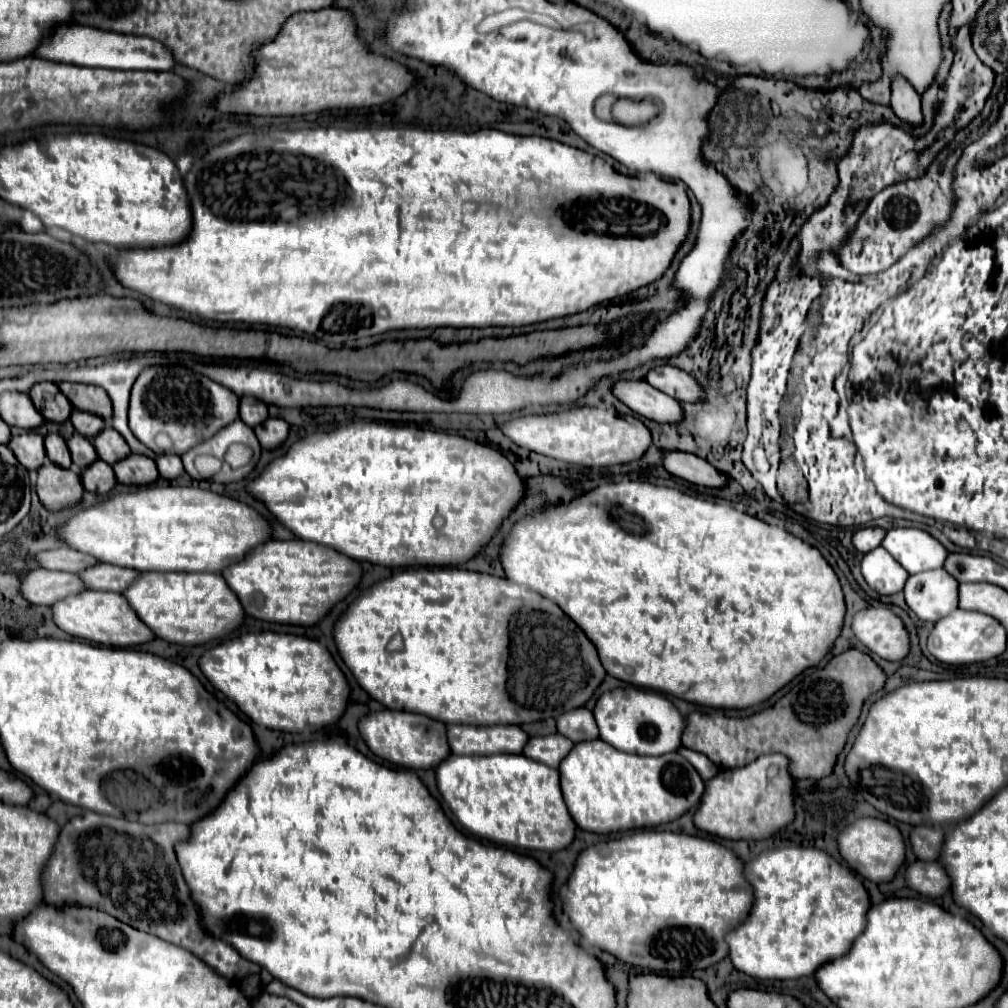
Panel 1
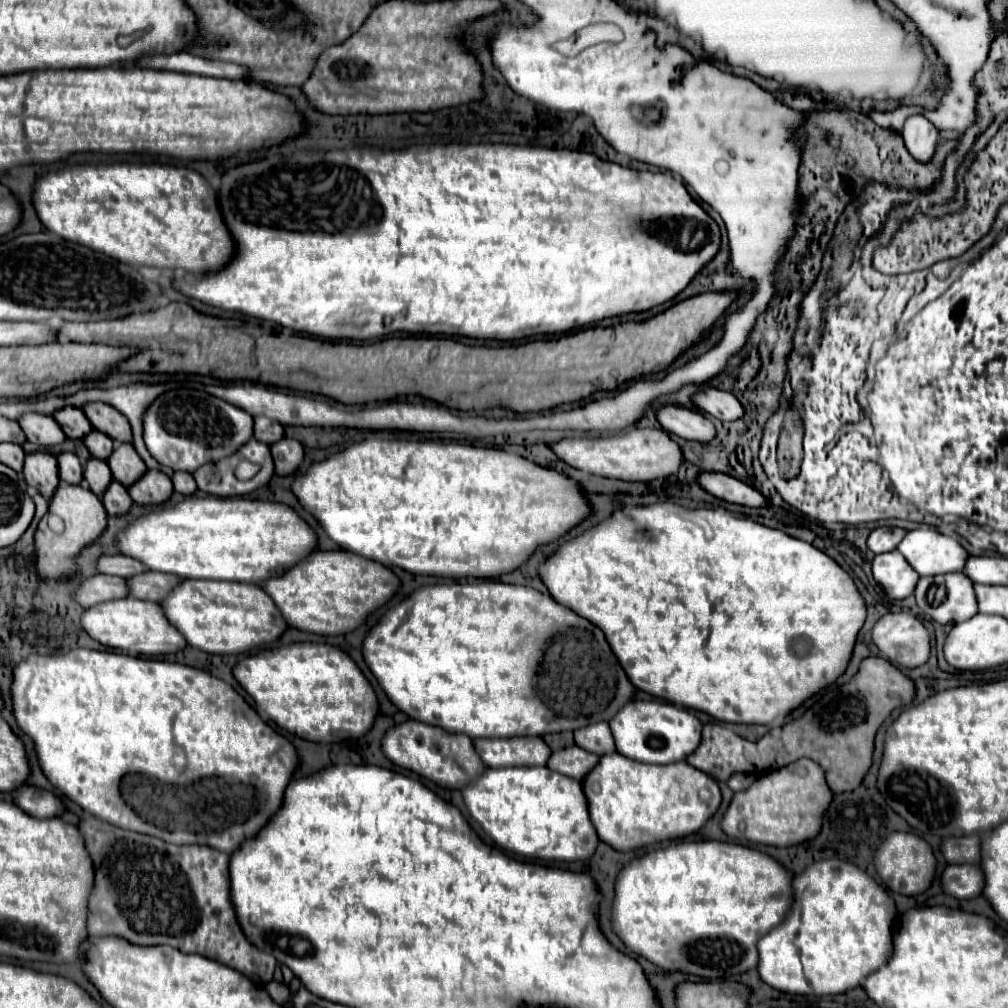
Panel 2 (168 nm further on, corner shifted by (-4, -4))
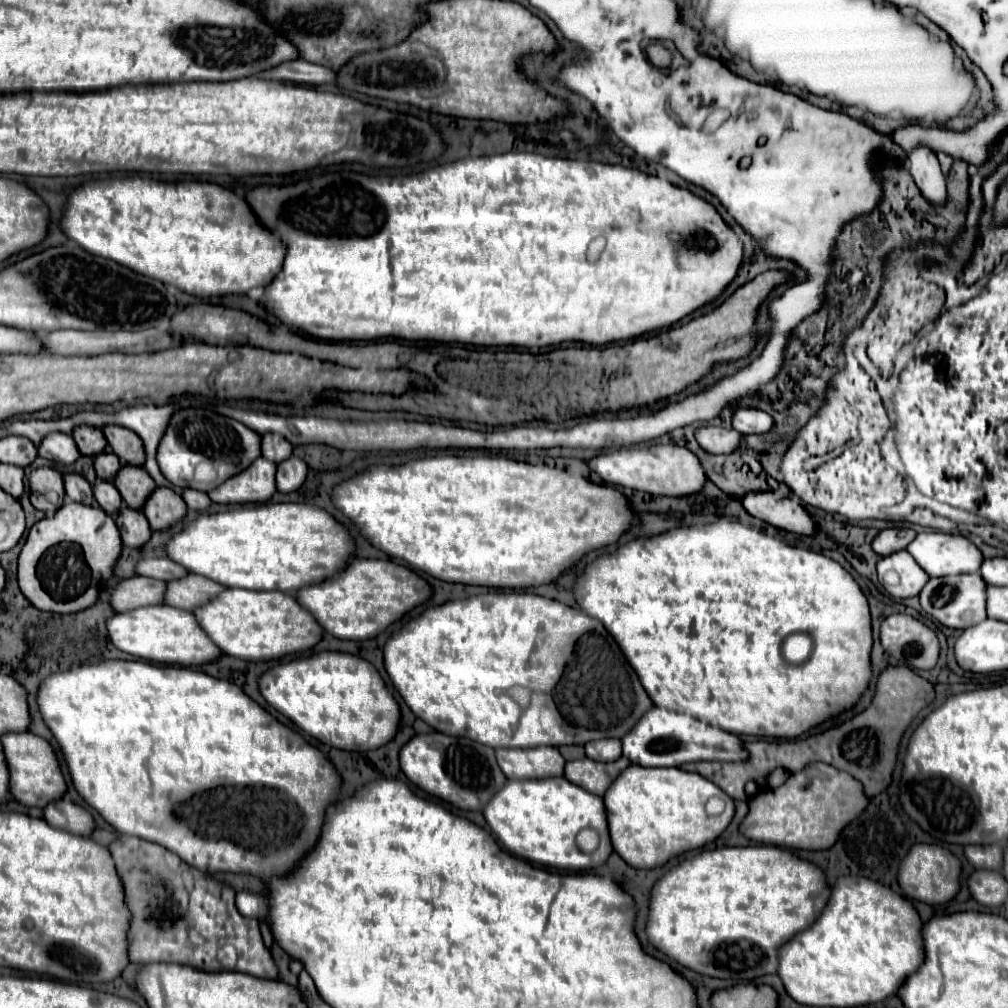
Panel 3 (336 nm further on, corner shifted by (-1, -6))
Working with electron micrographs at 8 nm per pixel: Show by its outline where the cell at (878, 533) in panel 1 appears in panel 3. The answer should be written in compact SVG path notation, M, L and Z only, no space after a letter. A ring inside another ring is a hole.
M882 529L874 541L872 541L872 549L886 557L886 555L892 555L900 549L906 549L906 545L916 537L916 531L914 529Z

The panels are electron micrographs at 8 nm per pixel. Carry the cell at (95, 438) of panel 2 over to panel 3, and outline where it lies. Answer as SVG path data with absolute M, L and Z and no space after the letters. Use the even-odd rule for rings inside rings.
M102 451L94 457L94 467L96 467L96 473L100 479L112 481L114 475L118 473L118 469L122 467L122 463L112 451Z

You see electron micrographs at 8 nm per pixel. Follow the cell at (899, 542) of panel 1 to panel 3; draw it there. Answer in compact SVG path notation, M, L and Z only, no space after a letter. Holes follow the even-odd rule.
M940 531L918 533L906 551L930 577L976 573L982 563L982 553L974 543L962 535Z

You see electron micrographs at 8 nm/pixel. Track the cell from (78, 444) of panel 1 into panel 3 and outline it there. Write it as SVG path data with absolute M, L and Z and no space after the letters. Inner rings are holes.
M98 479L94 485L92 485L92 491L94 491L94 499L96 503L108 513L114 517L116 509L122 507L122 497L118 493L118 489L114 487L112 481L104 481L104 479Z

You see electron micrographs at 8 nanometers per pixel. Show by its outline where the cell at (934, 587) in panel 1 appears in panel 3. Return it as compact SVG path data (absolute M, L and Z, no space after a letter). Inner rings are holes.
M978 573L930 579L924 585L924 589L920 591L920 605L928 615L938 619L942 625L952 627L952 629L966 629L966 627L976 625L976 621L980 623L986 619L984 587L986 587L986 583L980 579Z

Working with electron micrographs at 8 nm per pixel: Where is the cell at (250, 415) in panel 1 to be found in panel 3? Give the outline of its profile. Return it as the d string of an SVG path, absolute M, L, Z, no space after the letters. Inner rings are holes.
M264 433L262 435L262 455L266 459L272 459L274 463L280 463L292 455L292 443L286 441L278 433Z

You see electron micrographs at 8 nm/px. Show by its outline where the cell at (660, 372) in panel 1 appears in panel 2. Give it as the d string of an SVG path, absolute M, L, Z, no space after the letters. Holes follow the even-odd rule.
M713 387L699 389L693 399L695 399L697 407L705 409L707 413L711 413L713 417L717 417L721 421L737 421L745 413L743 405L739 405L735 395L713 389Z

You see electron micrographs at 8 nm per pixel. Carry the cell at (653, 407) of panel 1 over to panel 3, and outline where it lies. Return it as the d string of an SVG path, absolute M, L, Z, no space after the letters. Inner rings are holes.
M700 427L696 429L694 437L698 445L708 453L728 453L736 449L736 443L740 443L738 431L722 429L722 427Z

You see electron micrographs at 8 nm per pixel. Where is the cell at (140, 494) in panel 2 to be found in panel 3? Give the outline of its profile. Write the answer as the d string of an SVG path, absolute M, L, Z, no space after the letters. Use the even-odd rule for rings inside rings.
M156 487L146 499L142 513L146 515L152 529L168 529L186 513L186 503L178 493L168 487Z

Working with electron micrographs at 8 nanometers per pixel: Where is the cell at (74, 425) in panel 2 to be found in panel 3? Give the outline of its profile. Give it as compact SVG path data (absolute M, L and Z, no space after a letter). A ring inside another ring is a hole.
M78 425L74 431L72 431L72 437L76 441L76 447L80 449L82 455L98 455L100 451L106 449L106 439L102 435L100 429L96 427L90 427L90 425Z

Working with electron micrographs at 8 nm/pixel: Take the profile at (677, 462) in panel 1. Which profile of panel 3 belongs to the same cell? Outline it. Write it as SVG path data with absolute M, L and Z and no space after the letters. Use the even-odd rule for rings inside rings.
M748 491L740 501L750 515L778 529L800 535L814 533L814 521L794 497L782 497L774 491Z

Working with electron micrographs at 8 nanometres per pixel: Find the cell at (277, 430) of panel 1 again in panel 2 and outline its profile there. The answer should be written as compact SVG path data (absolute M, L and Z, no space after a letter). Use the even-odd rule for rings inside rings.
M281 439L279 443L271 445L271 453L275 459L275 471L281 477L295 473L303 463L303 447L295 439Z

